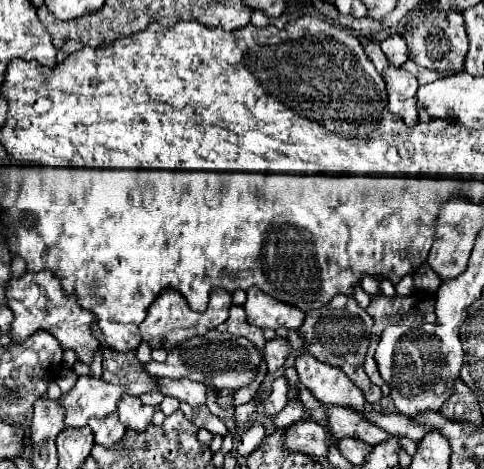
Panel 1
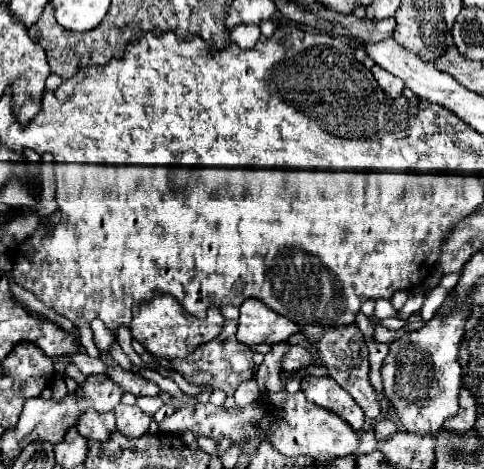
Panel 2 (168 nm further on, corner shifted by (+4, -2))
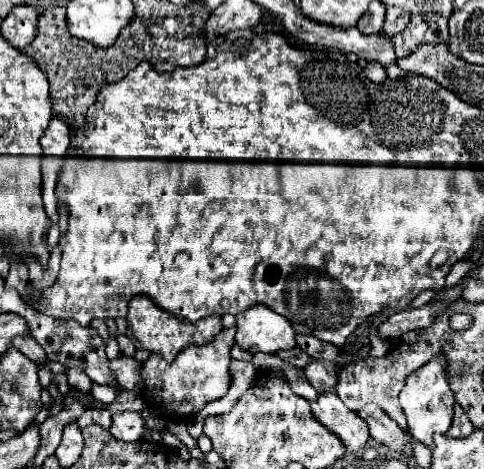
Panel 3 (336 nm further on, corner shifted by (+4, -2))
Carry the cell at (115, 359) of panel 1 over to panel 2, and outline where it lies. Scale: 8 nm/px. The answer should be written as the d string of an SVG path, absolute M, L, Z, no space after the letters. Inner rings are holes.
M89 375L87 381L79 387L81 409L97 409L101 413L113 411L113 407L121 401L123 389L113 379L107 379L107 375Z

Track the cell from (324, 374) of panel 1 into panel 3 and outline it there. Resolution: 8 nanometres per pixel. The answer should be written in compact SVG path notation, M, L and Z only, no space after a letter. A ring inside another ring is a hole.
M321 393L317 401L311 401L311 411L315 419L323 423L323 427L343 441L347 453L359 451L369 441L367 423L363 423L357 413L347 411L335 393Z

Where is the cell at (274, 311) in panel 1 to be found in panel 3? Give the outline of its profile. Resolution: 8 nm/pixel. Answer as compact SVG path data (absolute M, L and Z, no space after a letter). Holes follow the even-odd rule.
M255 305L235 315L235 319L235 341L243 351L277 353L281 349L293 349L297 345L291 323L265 305Z

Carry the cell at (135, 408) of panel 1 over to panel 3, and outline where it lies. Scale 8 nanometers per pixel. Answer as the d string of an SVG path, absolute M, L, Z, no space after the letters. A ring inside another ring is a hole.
M123 411L123 413L115 413L113 415L113 425L109 429L109 433L125 443L133 443L141 439L141 433L145 431L145 423L141 419L141 413L135 411Z

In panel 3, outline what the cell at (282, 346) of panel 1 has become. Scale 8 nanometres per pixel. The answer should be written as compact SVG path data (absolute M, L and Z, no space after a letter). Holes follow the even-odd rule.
M313 361L309 367L305 367L305 375L309 383L319 391L335 391L335 383L339 379L337 367L333 361Z

